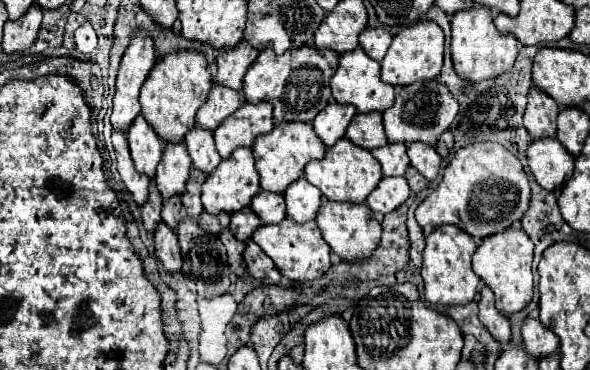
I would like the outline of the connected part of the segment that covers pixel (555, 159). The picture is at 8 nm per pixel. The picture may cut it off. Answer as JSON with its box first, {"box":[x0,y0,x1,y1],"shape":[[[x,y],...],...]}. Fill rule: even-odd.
{"box":[528,137,574,189],"shape":[[[556,137],[534,139],[528,147],[528,167],[544,189],[558,189],[568,181],[574,169],[574,157],[568,155]]]}

